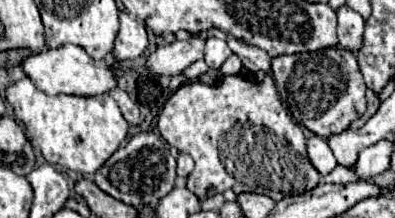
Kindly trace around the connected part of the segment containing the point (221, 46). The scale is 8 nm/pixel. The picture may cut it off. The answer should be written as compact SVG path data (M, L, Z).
M208 38L206 40L206 48L204 48L204 60L210 68L220 68L222 62L226 58L232 56L232 50L228 48L228 44L224 40L218 38Z

